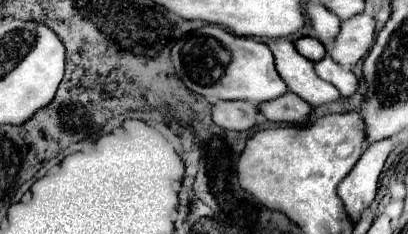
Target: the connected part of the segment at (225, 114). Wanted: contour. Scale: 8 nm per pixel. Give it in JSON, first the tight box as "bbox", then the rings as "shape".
{"bbox":[210,100,258,132],"shape":[[[220,100],[212,106],[210,114],[220,128],[242,132],[256,124],[258,106],[250,100]]]}

